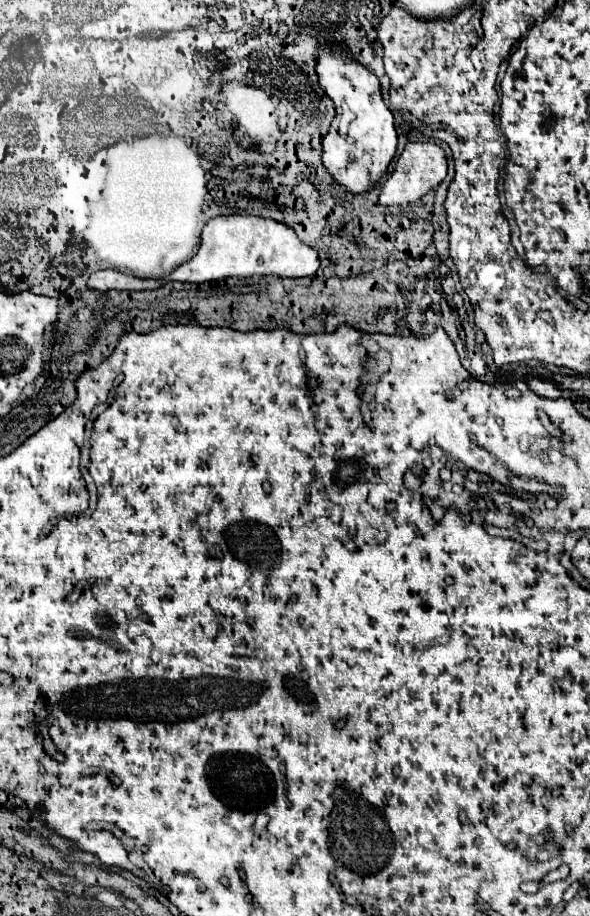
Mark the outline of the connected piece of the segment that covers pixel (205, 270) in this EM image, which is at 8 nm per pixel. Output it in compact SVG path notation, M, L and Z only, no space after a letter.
M226 215L210 219L202 229L200 251L174 269L168 281L218 281L224 277L250 277L250 275L278 275L278 277L308 277L318 269L316 249L302 243L296 231L284 223L254 215Z

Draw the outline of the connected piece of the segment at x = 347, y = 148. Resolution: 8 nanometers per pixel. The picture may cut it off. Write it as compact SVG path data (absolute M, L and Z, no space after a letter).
M324 37L318 39L316 75L320 87L336 107L336 117L322 143L322 163L332 179L344 185L350 193L370 191L386 173L386 167L396 153L394 117L382 99L380 81L368 67L360 65L350 51L342 51L338 41Z

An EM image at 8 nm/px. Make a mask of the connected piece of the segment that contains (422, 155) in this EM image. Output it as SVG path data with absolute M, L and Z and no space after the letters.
M420 141L418 143L406 143L404 151L396 159L394 171L388 175L388 179L380 187L378 203L404 207L412 201L418 201L428 191L434 191L438 187L438 183L446 177L446 171L448 171L448 165L446 165L446 155L444 155L442 147L438 147L436 143L420 143Z

